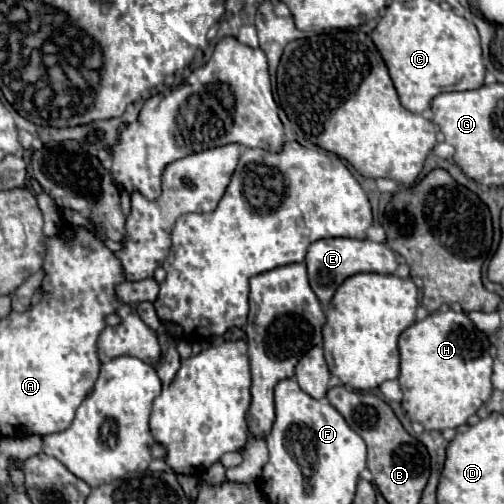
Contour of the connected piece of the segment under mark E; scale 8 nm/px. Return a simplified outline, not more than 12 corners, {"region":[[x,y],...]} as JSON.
{"region":[[370,239],[308,247],[310,287],[326,307],[356,273],[394,273],[394,251]]}

